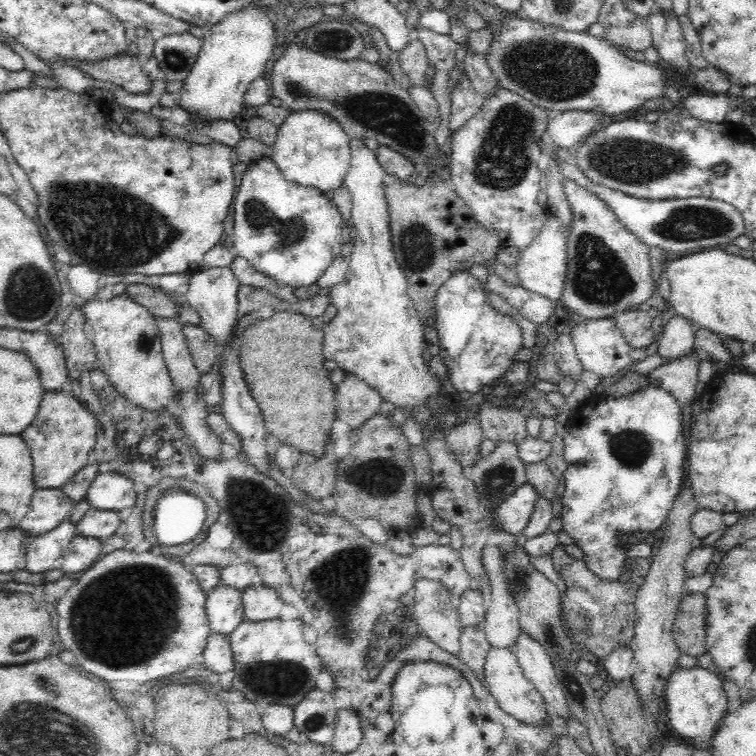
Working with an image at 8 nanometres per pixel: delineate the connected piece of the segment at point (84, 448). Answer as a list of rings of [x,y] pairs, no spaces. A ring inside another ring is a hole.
[[[66,389],[47,391],[40,404],[36,420],[32,422],[32,426],[28,426],[28,430],[24,430],[22,438],[32,450],[35,487],[38,490],[60,489],[87,465],[87,458],[90,452],[93,452],[97,441],[96,417],[79,401],[79,398]]]

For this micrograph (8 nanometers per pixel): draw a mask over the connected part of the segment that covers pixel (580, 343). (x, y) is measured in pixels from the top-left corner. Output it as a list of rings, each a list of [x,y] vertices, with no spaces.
[[[584,319],[570,334],[576,348],[576,357],[586,373],[593,374],[596,378],[611,378],[626,370],[630,364],[631,347],[612,319]]]

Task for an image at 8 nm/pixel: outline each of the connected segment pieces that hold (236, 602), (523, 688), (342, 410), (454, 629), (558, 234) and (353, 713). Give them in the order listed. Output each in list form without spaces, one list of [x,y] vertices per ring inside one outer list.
[[[218,583],[206,592],[205,612],[211,632],[228,636],[244,620],[241,590]]]
[[[491,646],[484,664],[483,685],[494,695],[500,708],[520,721],[539,725],[545,717],[544,700],[536,687],[524,676],[513,649]]]
[[[348,371],[344,373],[342,383],[336,385],[335,396],[335,416],[346,422],[351,429],[378,413],[383,401],[374,388],[360,381],[358,375]]]
[[[423,578],[414,582],[413,590],[407,599],[414,605],[412,614],[414,614],[415,624],[418,626],[416,631],[424,633],[442,650],[457,654],[459,651],[459,630],[463,624],[456,606],[452,603],[452,596],[450,590],[444,588],[440,581]]]
[[[550,214],[536,238],[519,250],[516,262],[511,269],[516,273],[522,288],[553,301],[559,298],[563,289],[566,261],[566,230],[560,221]]]
[[[354,707],[338,711],[332,746],[340,754],[352,752],[362,740],[364,721]]]

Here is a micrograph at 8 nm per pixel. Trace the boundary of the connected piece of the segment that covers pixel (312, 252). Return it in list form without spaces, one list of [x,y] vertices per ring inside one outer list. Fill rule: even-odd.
[[[260,155],[248,164],[242,173],[240,189],[233,199],[234,242],[231,250],[246,258],[258,272],[273,278],[276,282],[294,289],[312,286],[340,255],[340,248],[344,244],[344,219],[336,203],[326,198],[324,193],[314,186],[288,181],[270,155]]]

